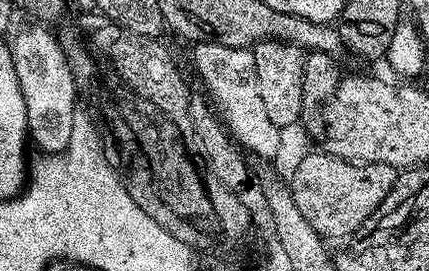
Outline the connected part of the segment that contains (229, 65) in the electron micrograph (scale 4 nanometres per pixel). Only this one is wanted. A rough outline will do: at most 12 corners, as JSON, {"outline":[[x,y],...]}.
{"outline":[[192,46],[193,65],[233,139],[257,157],[281,149],[252,48]]}

